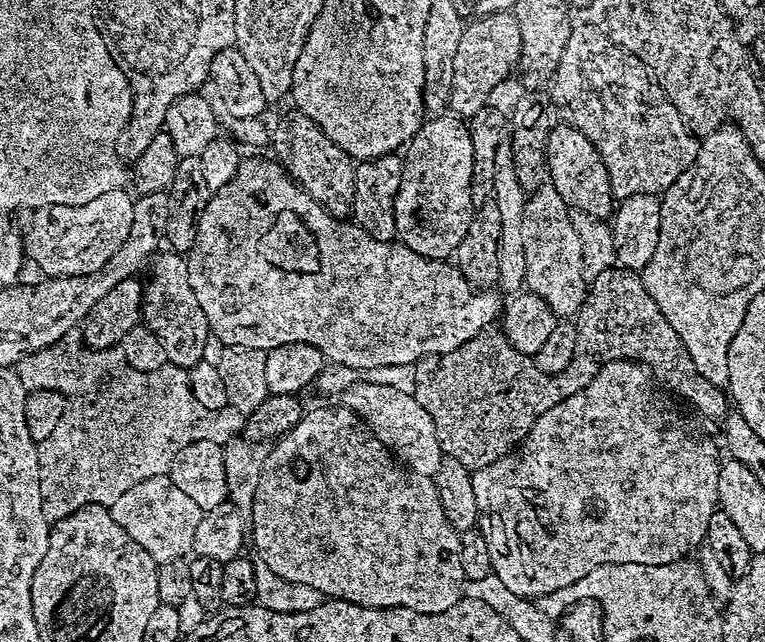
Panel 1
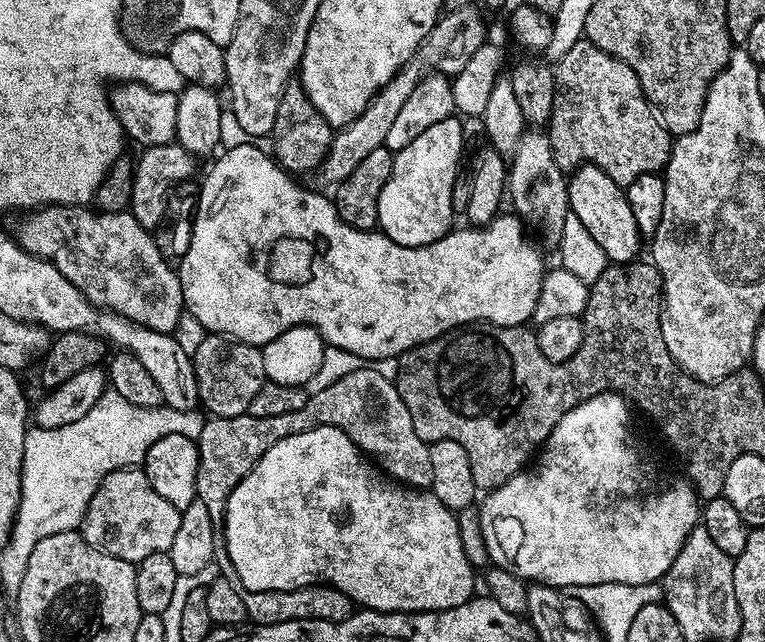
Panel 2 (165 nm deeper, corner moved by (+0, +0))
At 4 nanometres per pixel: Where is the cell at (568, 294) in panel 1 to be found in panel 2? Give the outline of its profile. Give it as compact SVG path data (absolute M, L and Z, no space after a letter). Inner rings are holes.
M528 130L520 140L519 146L510 158L508 170L507 195L517 213L525 221L540 220L540 228L544 236L552 242L559 241L563 234L563 223L570 211L568 206L568 181L565 169L554 162L552 143L547 131Z

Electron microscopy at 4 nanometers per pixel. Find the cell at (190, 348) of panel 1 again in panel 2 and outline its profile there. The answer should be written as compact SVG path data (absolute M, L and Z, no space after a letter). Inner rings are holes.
M54 204L47 208L38 208L29 211L20 220L20 225L14 231L14 239L17 244L21 244L27 252L35 256L41 256L44 260L49 260L60 273L66 278L70 278L70 282L74 282L74 286L78 286L78 290L101 310L109 312L117 312L119 316L124 316L130 322L141 324L150 330L158 330L159 332L167 332L172 334L179 324L180 316L186 312L184 307L184 295L182 294L182 286L180 285L180 277L177 269L172 268L164 261L164 256L160 253L161 245L154 239L153 233L149 229L144 228L132 217L131 211L125 210L123 212L101 212L93 210L88 206L65 206L62 204Z

